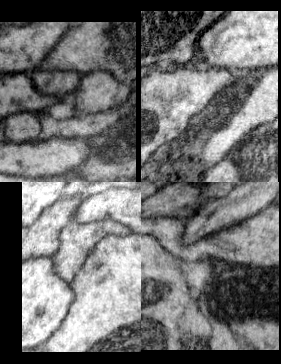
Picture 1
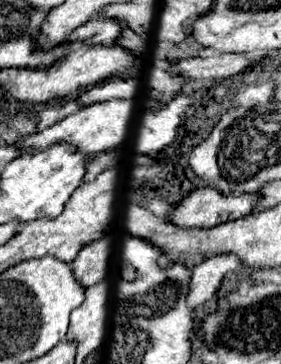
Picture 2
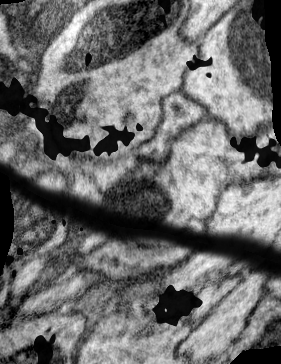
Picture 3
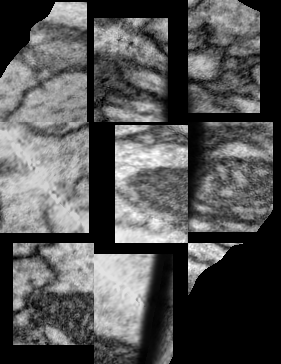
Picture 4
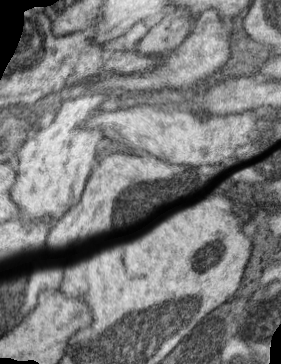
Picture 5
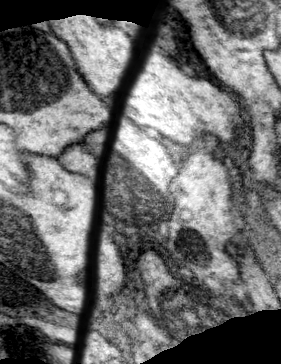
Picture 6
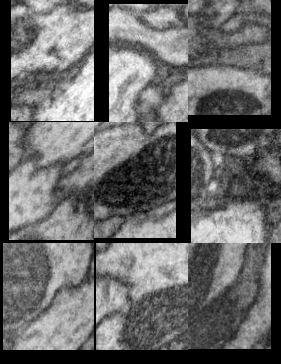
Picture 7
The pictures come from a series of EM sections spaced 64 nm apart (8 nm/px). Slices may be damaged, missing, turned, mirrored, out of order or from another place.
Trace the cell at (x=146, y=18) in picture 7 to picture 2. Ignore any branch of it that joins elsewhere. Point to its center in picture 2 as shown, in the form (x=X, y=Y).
(x=101, y=29)

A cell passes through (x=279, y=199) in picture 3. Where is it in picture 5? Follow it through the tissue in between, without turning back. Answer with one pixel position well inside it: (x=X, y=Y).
(x=56, y=164)

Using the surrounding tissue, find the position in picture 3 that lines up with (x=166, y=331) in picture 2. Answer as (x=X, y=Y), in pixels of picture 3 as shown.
(x=64, y=70)

